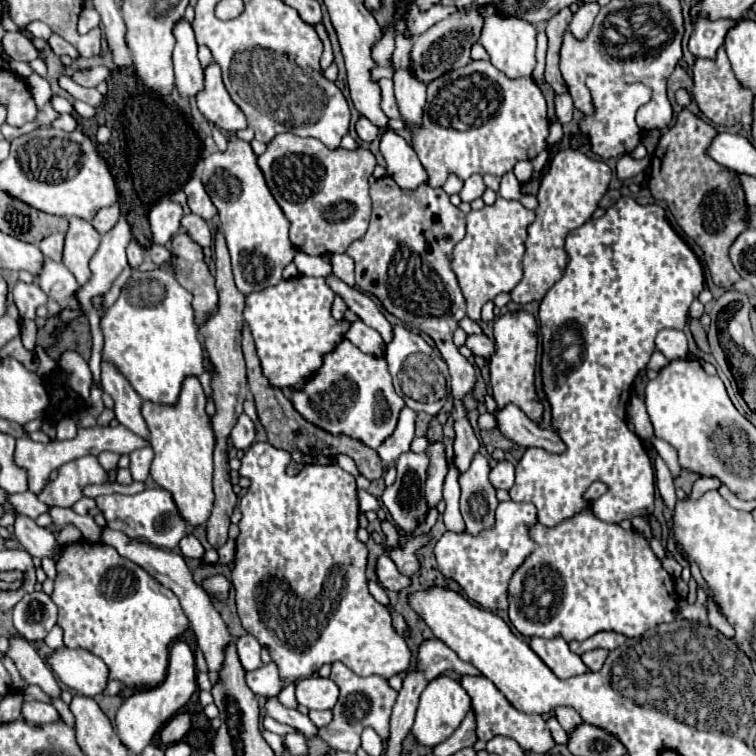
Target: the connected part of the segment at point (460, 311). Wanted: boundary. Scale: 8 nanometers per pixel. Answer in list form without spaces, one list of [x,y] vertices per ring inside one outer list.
[[[389,175],[377,179],[371,185],[371,199],[373,199],[373,213],[371,213],[369,231],[361,241],[351,243],[347,249],[347,255],[355,261],[357,289],[375,295],[381,301],[381,305],[405,325],[427,333],[441,351],[441,357],[445,359],[451,371],[451,393],[455,403],[453,407],[455,463],[463,473],[467,471],[473,455],[479,451],[479,439],[463,407],[465,395],[475,385],[475,367],[459,353],[459,349],[453,343],[453,331],[459,327],[459,321],[465,317],[465,297],[457,285],[455,273],[451,271],[451,249],[465,237],[465,213],[455,205],[451,205],[449,195],[443,189],[433,189],[427,183],[423,183],[415,191],[401,191],[401,187],[397,187],[397,183]]]

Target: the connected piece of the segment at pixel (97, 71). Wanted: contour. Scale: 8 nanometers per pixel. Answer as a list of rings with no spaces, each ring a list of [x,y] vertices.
[[[91,67],[91,69],[79,69],[71,75],[75,83],[81,83],[81,87],[97,87],[101,81],[107,79],[105,67]]]

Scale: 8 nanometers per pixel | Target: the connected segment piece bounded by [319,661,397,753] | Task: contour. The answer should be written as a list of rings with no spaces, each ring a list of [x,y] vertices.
[[[333,663],[331,667],[331,679],[339,685],[341,697],[333,709],[333,721],[319,729],[319,737],[329,743],[331,749],[337,751],[349,751],[355,753],[361,745],[361,731],[365,727],[383,727],[383,739],[387,741],[389,737],[389,717],[391,717],[391,707],[397,699],[397,691],[387,683],[385,677],[371,675],[371,677],[359,677],[355,675],[349,667],[343,663]]]

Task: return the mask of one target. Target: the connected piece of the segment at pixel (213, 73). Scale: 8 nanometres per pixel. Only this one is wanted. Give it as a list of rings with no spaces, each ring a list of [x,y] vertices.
[[[211,63],[205,69],[205,89],[197,95],[199,111],[205,115],[209,123],[227,133],[237,133],[247,127],[243,111],[229,99],[225,85],[221,81],[221,69],[217,63]]]

